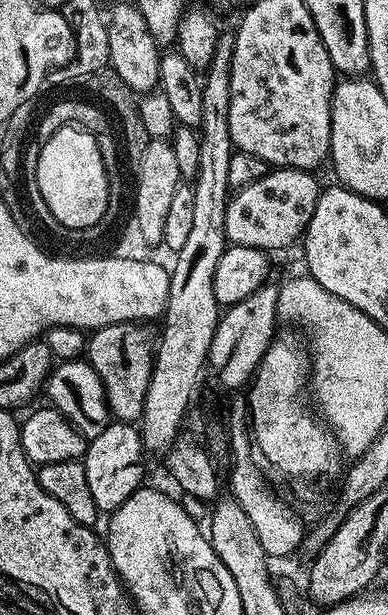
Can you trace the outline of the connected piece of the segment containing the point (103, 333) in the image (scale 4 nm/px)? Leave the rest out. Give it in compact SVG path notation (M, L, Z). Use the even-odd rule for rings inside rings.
M137 322L102 324L87 340L89 364L103 382L110 413L121 422L140 421L143 414L143 402L151 382L155 351L154 337L149 337L145 328L148 327Z

